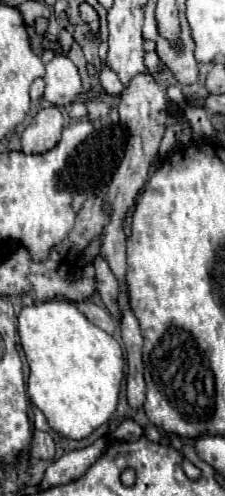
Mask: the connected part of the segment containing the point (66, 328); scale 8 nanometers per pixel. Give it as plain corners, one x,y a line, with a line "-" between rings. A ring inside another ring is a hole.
52,299
22,307
18,313
18,335
30,367
28,397
46,415
48,425
68,437
86,439
106,423
118,405
118,393
124,377
124,357
118,341
88,321
88,317
68,299

